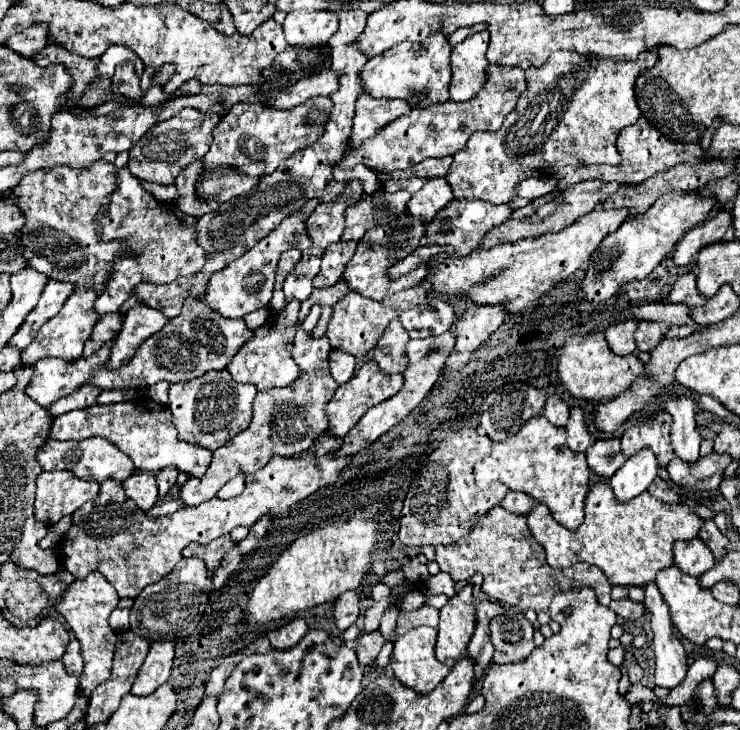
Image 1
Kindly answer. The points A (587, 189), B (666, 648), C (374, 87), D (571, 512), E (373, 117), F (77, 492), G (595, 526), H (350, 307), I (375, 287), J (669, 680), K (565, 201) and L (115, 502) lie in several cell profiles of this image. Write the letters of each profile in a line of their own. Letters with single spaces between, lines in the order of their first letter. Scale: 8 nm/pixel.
A K
B J
C
D
E
F
G
H
I
L

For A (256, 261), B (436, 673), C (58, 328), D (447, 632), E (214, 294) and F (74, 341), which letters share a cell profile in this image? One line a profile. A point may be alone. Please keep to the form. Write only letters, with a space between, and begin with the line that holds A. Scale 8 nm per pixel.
A E
B
C F
D

